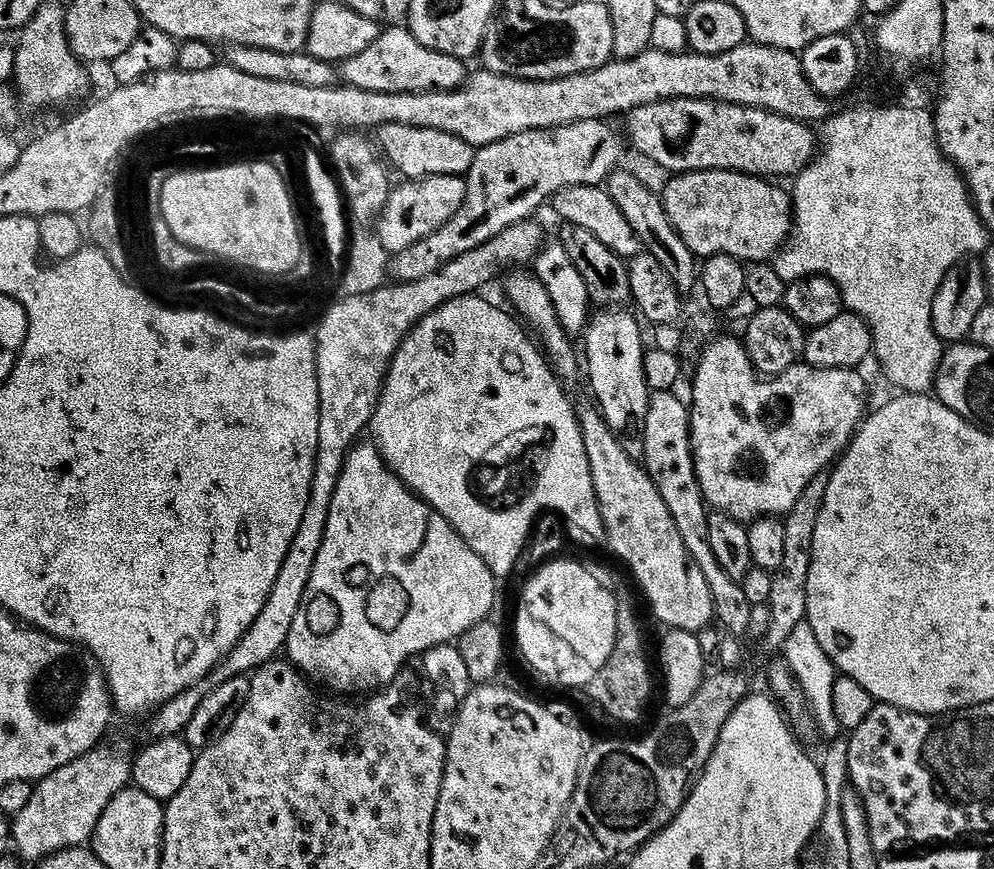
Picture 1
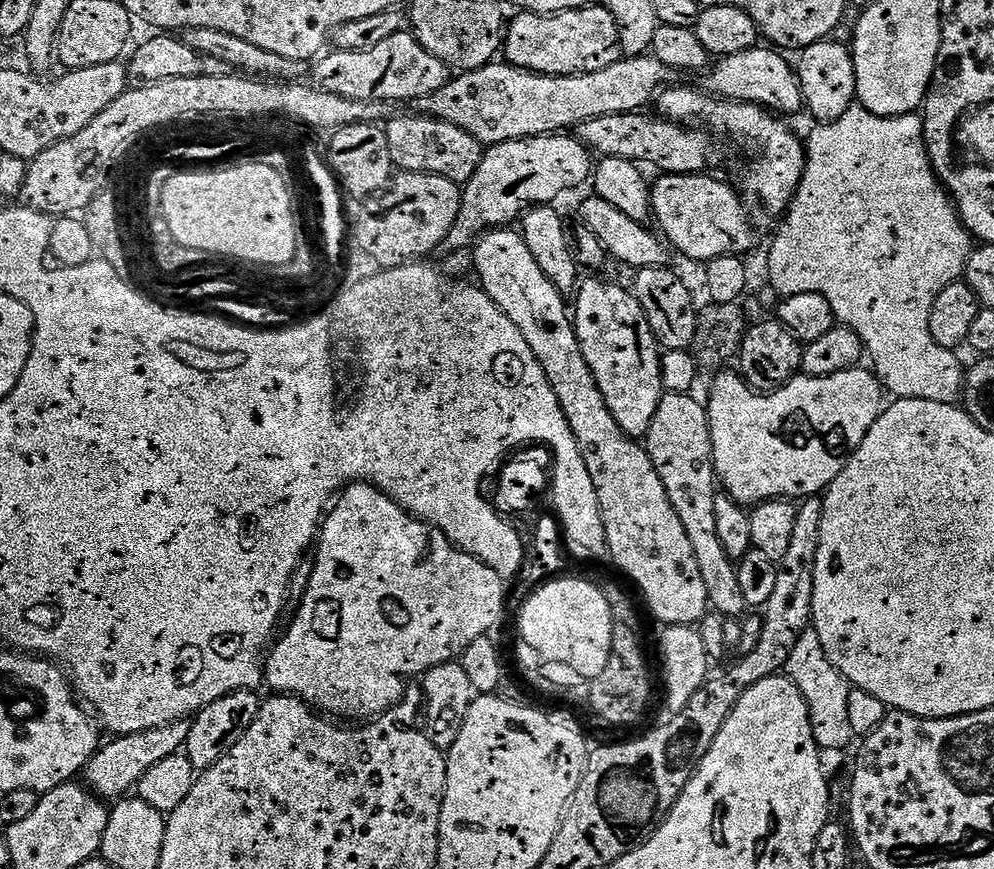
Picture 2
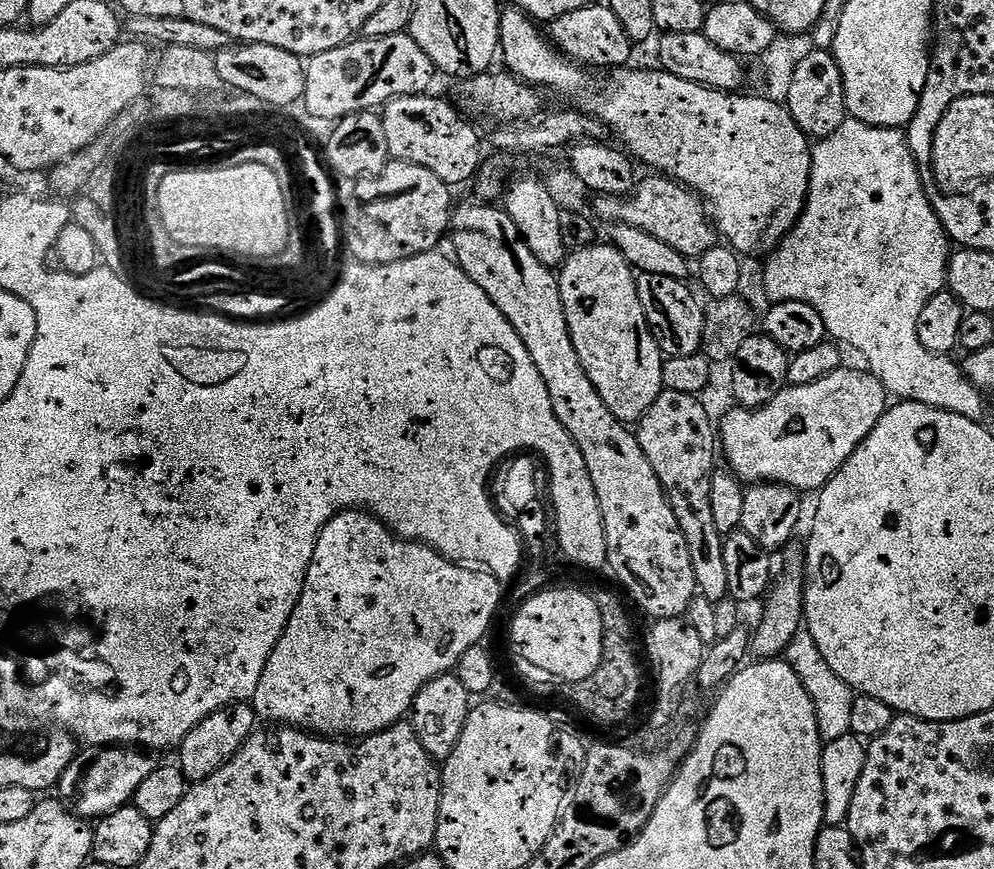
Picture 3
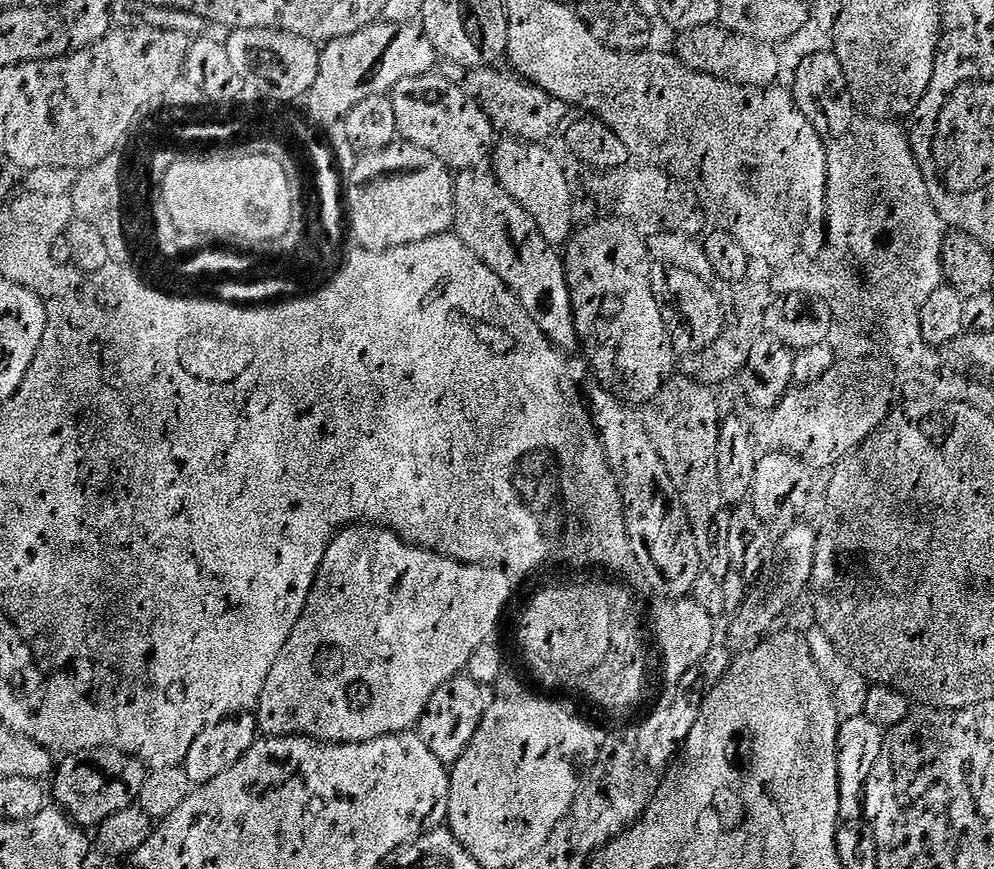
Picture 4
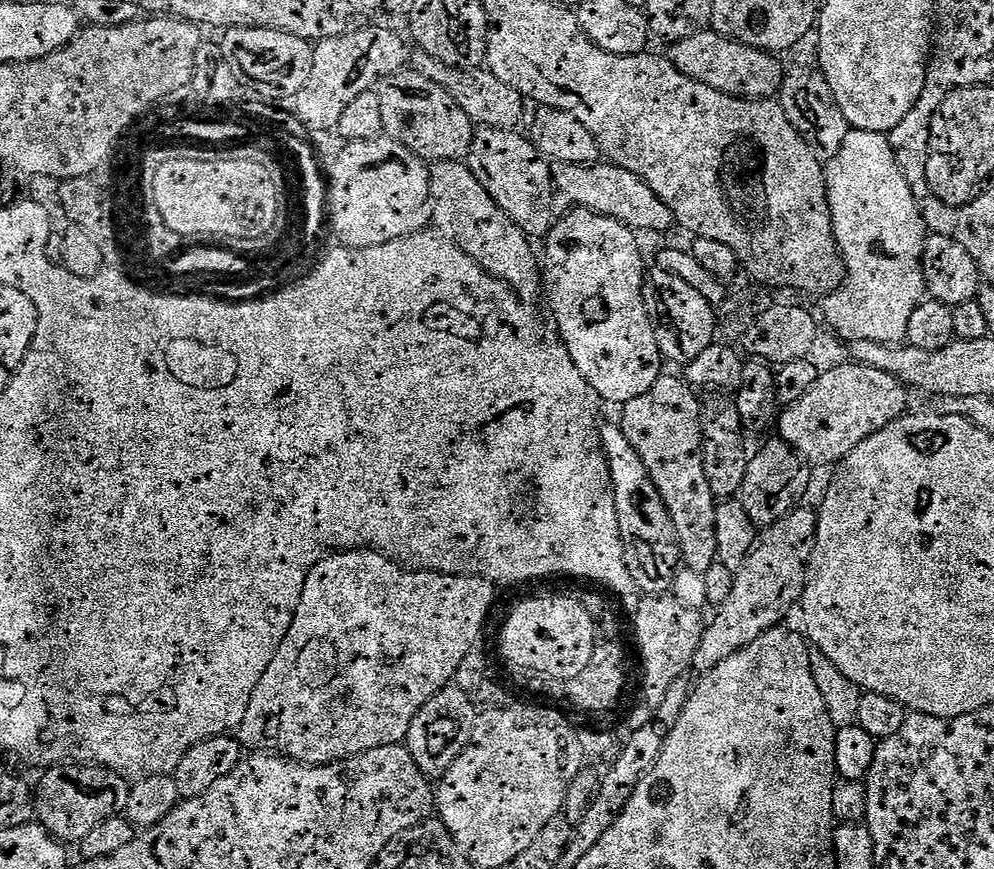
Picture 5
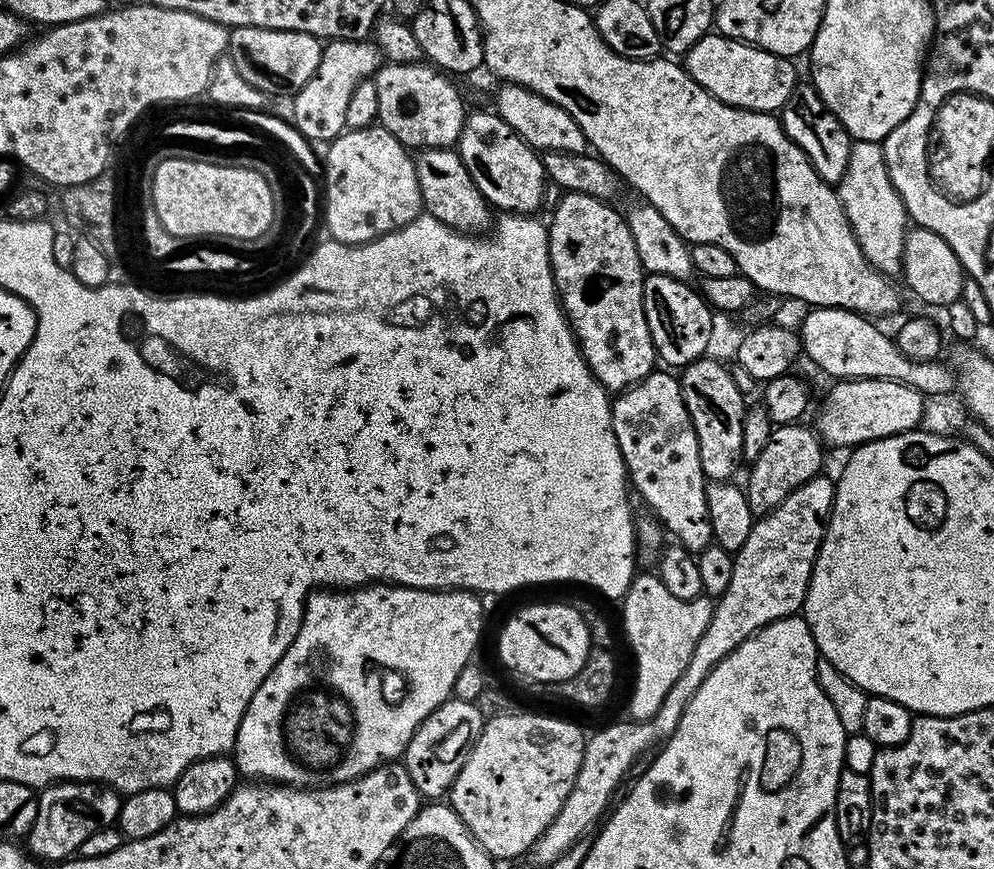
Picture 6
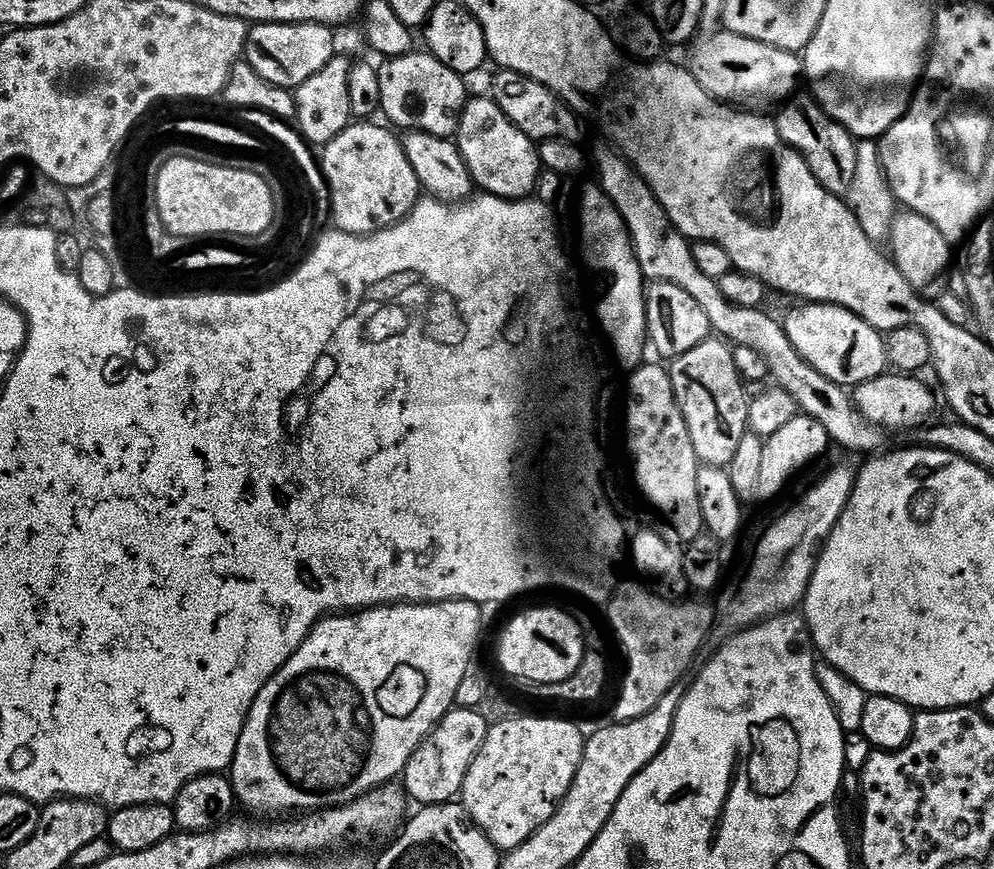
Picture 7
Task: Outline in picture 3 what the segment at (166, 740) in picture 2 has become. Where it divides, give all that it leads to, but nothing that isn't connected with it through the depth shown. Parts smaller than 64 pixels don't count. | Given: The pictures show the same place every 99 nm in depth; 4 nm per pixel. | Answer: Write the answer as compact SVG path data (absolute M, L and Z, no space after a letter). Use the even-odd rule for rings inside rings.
M92 746L81 751L68 764L59 787L72 799L71 807L81 818L103 818L119 808L131 805L136 798L138 786L150 778L158 766L155 755L132 746Z

